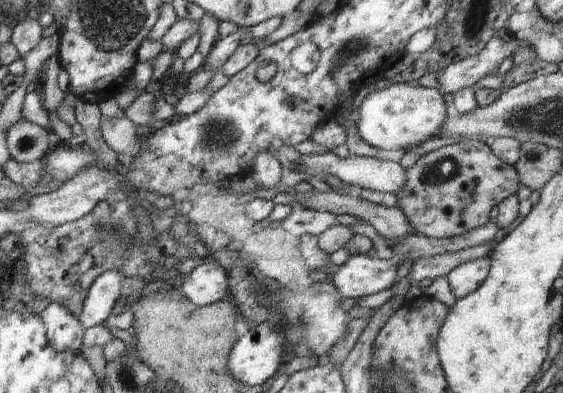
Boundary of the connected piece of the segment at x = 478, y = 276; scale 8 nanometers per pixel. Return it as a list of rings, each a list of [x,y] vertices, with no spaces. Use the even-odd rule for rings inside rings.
[[[480,258],[471,262],[464,262],[455,267],[448,275],[447,280],[451,292],[462,298],[475,292],[489,274],[489,259]]]

